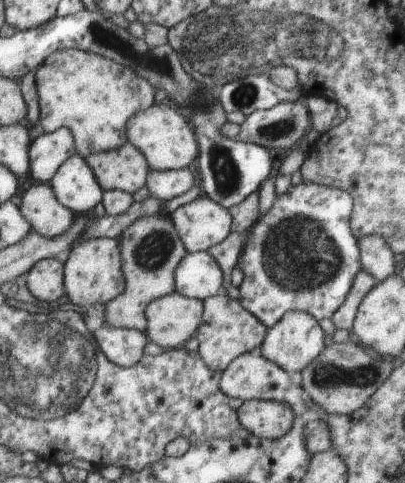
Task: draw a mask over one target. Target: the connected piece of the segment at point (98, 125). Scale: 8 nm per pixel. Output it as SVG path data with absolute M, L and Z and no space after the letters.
M58 49L34 70L34 84L38 99L37 131L51 133L63 126L73 130L76 155L86 159L92 153L117 149L127 142L127 122L132 114L153 105L155 90L147 79L141 78L133 68L113 62L100 54L79 49Z

